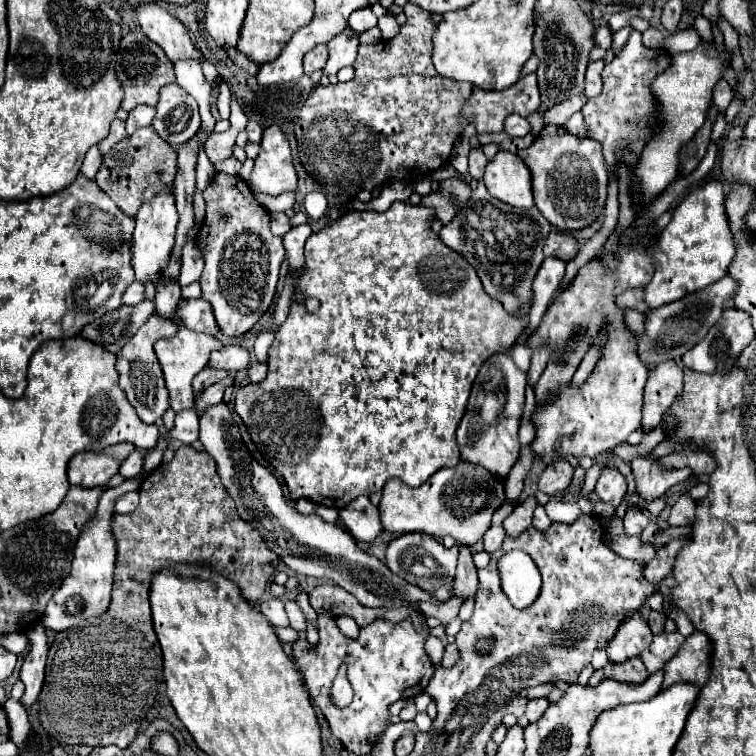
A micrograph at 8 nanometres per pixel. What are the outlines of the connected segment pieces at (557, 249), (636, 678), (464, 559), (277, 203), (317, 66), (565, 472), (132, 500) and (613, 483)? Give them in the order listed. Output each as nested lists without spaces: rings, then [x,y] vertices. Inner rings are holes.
[[[551,230],[549,238],[545,240],[543,252],[545,252],[545,256],[555,256],[555,258],[561,258],[561,260],[569,262],[571,258],[577,256],[579,242],[571,234],[565,234],[565,232],[559,232],[559,230]]]
[[[637,656],[637,658],[631,658],[629,662],[621,662],[621,664],[607,662],[605,668],[593,672],[593,676],[589,680],[589,686],[595,686],[595,684],[599,684],[605,678],[613,678],[613,680],[619,680],[619,682],[637,684],[637,682],[643,682],[647,676],[649,676],[649,672],[645,670],[645,664]]]
[[[459,546],[459,562],[457,562],[457,576],[453,582],[455,596],[475,596],[477,590],[477,568],[471,560],[471,548]]]
[[[285,192],[285,194],[281,194],[281,196],[277,196],[277,198],[269,198],[269,196],[265,196],[265,194],[255,194],[255,198],[257,198],[257,202],[261,202],[269,212],[285,212],[285,210],[289,210],[289,208],[295,204],[295,200],[291,200],[291,198],[295,198],[295,196],[291,196],[291,192]]]
[[[319,44],[317,48],[309,50],[305,56],[303,56],[303,68],[305,68],[305,74],[311,74],[315,70],[321,70],[327,62],[327,46],[325,44]]]
[[[557,460],[545,468],[545,472],[539,478],[539,490],[553,494],[569,486],[573,478],[573,466],[565,460]]]
[[[137,492],[119,496],[117,502],[115,502],[115,514],[129,514],[129,512],[133,512],[137,508],[137,502],[139,502],[139,494]]]
[[[603,468],[597,484],[595,484],[595,494],[599,500],[619,506],[627,494],[627,480],[617,468]]]

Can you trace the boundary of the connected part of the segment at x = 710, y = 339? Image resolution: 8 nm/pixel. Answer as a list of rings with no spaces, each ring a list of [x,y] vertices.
[[[737,308],[725,310],[725,314],[721,314],[721,322],[717,322],[713,326],[713,330],[709,330],[709,334],[697,346],[693,346],[689,352],[685,352],[683,362],[687,368],[691,368],[695,372],[703,372],[703,374],[711,374],[715,370],[727,372],[735,364],[737,354],[753,340],[753,336],[755,336],[755,330],[751,326],[749,314],[745,314],[743,310],[737,310]]]

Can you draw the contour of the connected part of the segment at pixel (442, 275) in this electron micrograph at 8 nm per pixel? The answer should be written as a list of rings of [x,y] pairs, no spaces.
[[[395,202],[385,212],[353,210],[341,216],[329,228],[311,234],[309,240],[305,242],[305,268],[299,274],[299,290],[305,296],[317,298],[321,302],[321,308],[315,314],[307,314],[303,304],[291,304],[289,316],[285,324],[277,330],[275,340],[269,348],[267,378],[259,384],[247,384],[235,396],[235,412],[247,426],[249,436],[257,450],[261,452],[261,456],[269,462],[269,466],[275,472],[283,476],[285,486],[289,488],[289,498],[293,502],[299,498],[307,498],[321,506],[345,508],[357,496],[371,496],[375,492],[381,492],[387,480],[391,478],[399,478],[407,486],[417,488],[437,470],[457,466],[461,462],[461,454],[457,450],[455,430],[465,414],[467,398],[471,392],[469,388],[473,386],[479,366],[491,354],[509,350],[521,336],[521,332],[527,328],[527,320],[507,314],[501,302],[497,302],[483,290],[481,280],[477,272],[469,266],[469,262],[463,260],[463,256],[459,256],[451,248],[447,248],[437,238],[437,234],[431,232],[431,218],[433,210],[427,210],[425,206],[411,206],[407,202]]]

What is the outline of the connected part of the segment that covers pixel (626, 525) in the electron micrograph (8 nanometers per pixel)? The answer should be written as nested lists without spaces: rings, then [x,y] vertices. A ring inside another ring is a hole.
[[[629,508],[623,516],[623,530],[625,536],[637,536],[643,532],[643,528],[649,524],[649,518],[645,514],[641,514],[637,508]]]

